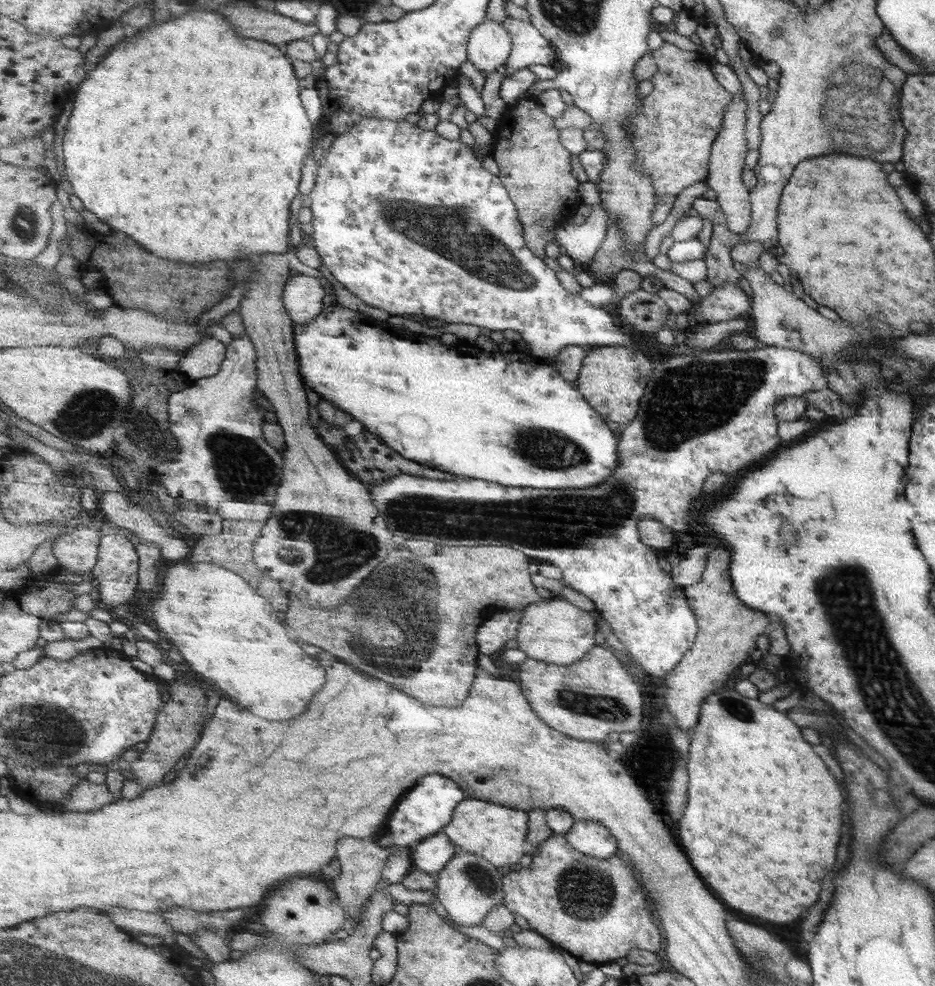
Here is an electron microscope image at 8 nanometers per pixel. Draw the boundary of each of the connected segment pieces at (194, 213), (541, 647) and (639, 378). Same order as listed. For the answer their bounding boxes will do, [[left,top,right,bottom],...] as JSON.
[[63,8,317,266],[517,596,595,665],[573,347,653,427]]

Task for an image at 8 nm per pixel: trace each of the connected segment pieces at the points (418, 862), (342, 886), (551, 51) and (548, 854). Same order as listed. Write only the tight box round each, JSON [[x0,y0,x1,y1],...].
[[412,832,458,876],[330,837,393,935],[504,18,556,78],[504,834,661,965]]

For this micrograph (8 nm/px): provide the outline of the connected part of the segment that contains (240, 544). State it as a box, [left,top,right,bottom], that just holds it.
[189,520,291,613]

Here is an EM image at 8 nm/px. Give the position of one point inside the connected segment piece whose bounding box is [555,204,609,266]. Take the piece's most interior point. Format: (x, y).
(580, 242)

